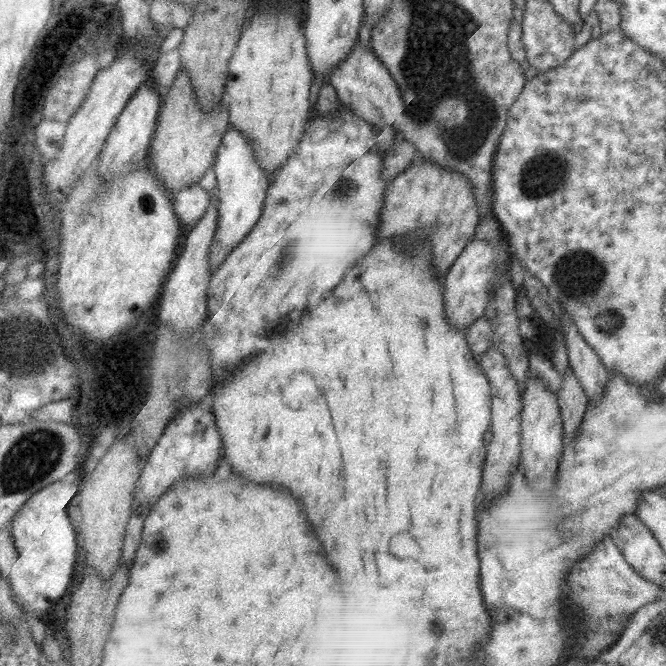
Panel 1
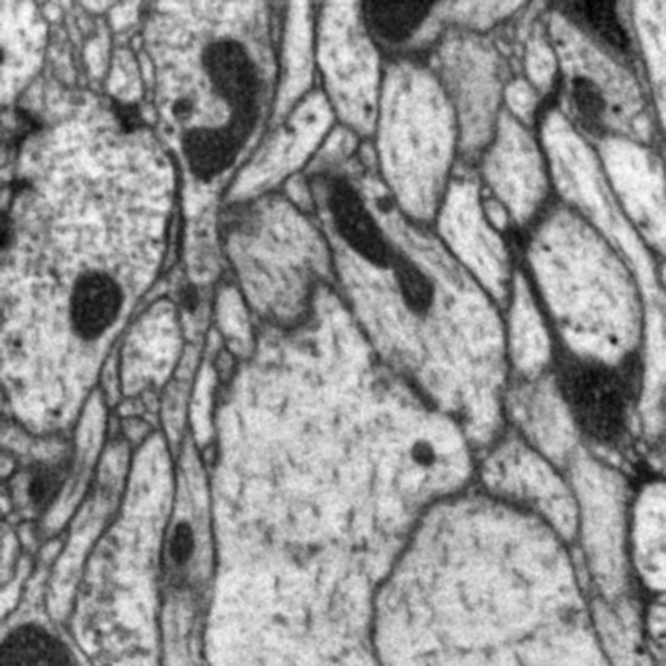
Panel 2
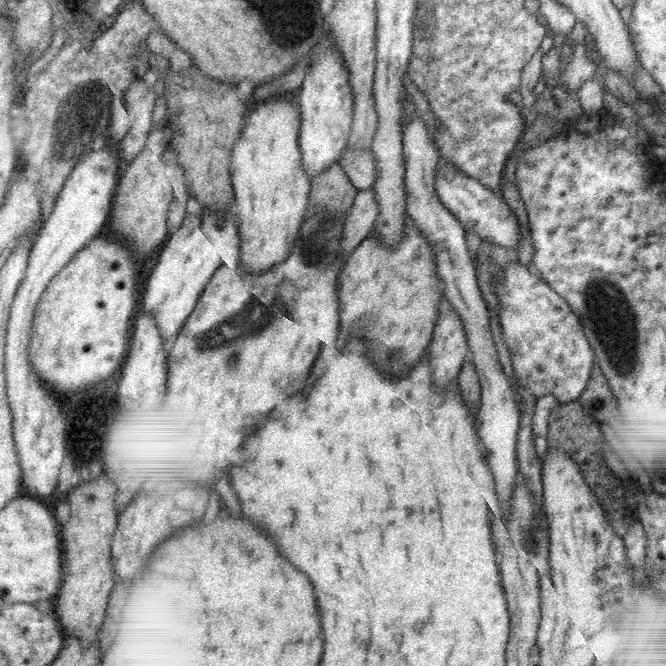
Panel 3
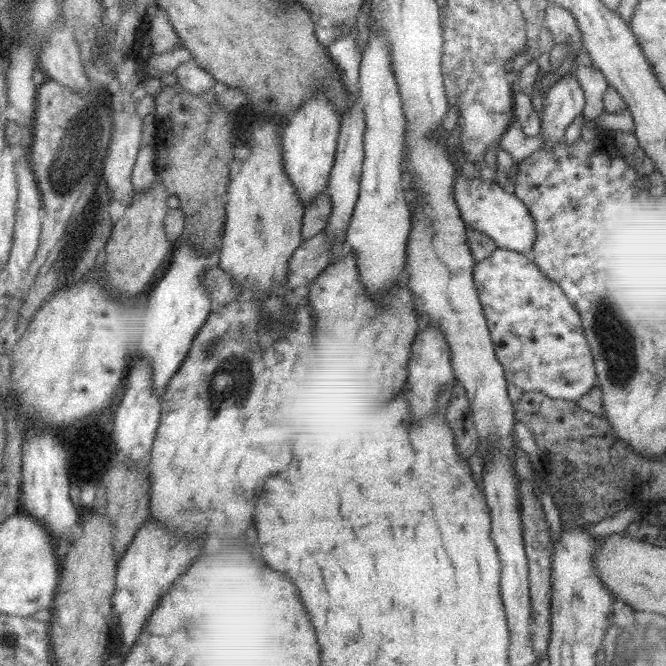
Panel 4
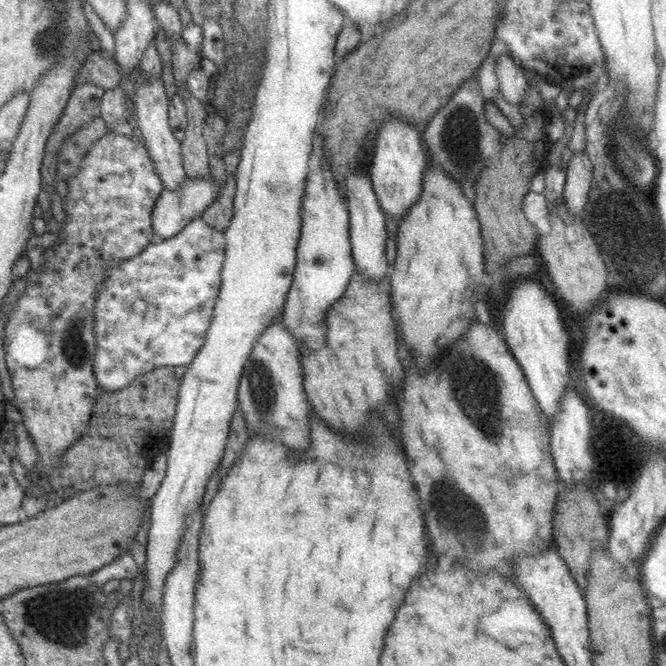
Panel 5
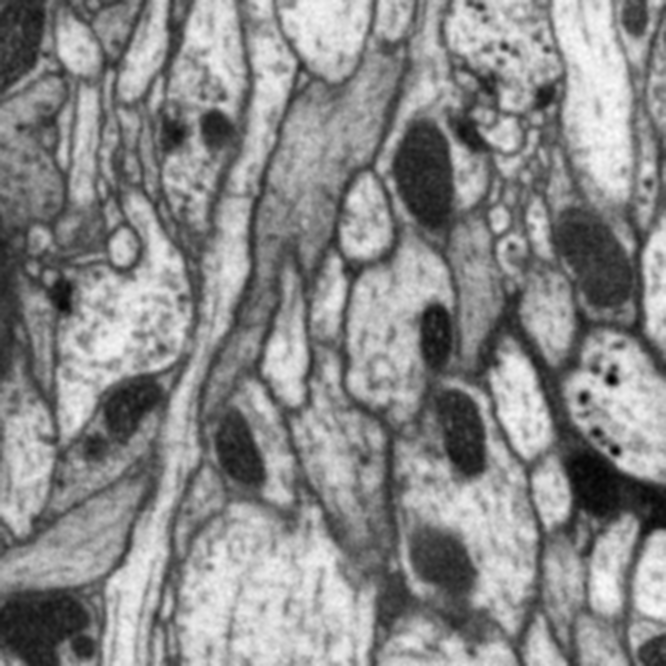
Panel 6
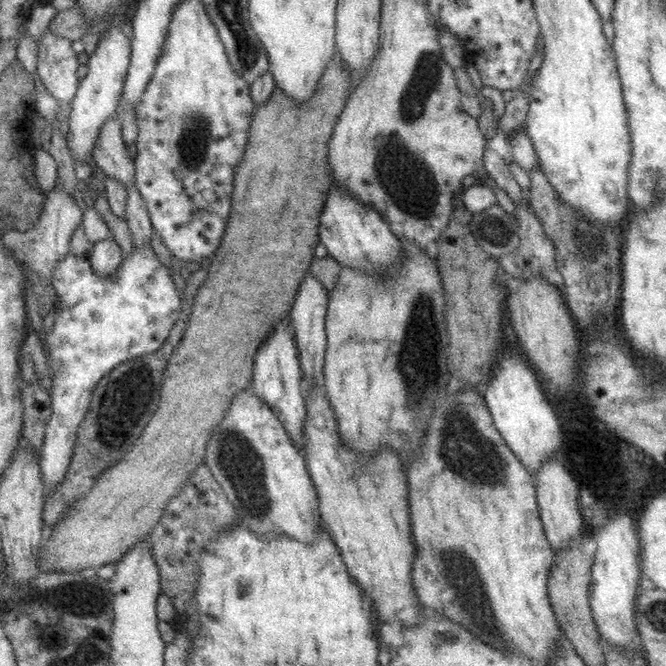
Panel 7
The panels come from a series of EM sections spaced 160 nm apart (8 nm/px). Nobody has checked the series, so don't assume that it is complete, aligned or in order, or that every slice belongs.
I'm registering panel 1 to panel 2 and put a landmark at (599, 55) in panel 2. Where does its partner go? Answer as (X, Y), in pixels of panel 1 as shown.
(81, 59)

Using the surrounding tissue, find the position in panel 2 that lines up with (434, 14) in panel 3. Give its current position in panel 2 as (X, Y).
(243, 19)

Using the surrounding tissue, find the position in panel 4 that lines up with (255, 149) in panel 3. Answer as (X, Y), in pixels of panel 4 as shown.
(248, 141)

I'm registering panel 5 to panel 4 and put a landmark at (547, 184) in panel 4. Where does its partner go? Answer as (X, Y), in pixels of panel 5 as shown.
(154, 160)

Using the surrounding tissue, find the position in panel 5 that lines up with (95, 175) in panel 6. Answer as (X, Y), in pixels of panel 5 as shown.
(132, 151)

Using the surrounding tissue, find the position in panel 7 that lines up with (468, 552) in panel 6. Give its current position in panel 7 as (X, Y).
(465, 526)

